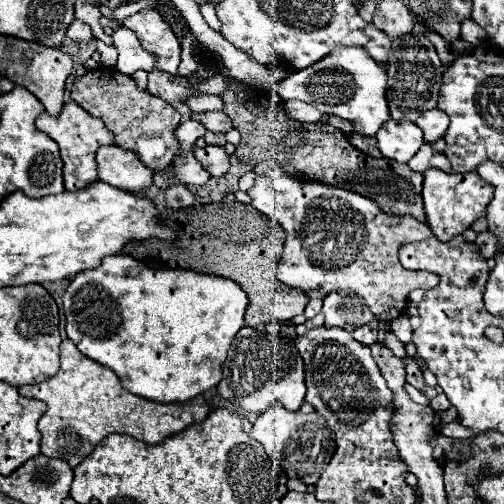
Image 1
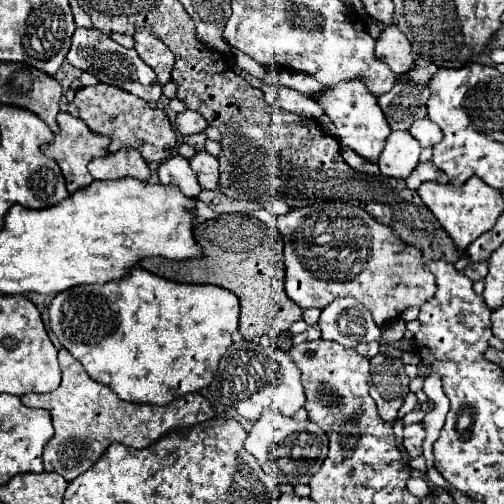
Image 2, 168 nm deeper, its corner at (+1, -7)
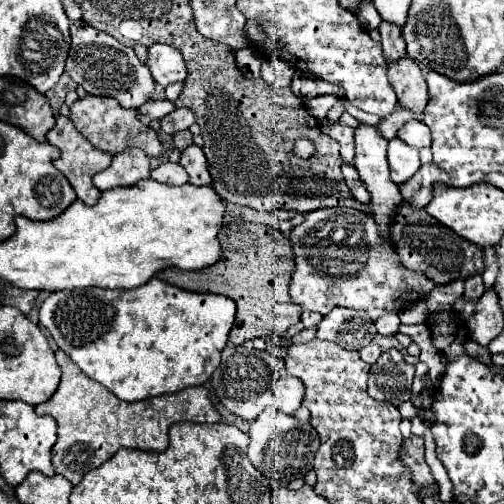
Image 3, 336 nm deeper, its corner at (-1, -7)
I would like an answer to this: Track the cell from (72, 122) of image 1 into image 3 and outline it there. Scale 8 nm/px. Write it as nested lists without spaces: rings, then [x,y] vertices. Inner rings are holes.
[[[62,115],[56,117],[56,125],[54,125],[54,127],[50,129],[50,133],[48,133],[48,143],[56,145],[56,147],[60,149],[60,157],[54,161],[54,165],[56,165],[58,171],[70,181],[70,185],[74,187],[78,199],[84,201],[86,205],[94,205],[94,203],[98,201],[98,197],[100,197],[100,191],[92,185],[92,175],[98,173],[98,171],[102,171],[102,169],[106,169],[106,167],[110,167],[112,155],[94,149],[94,147],[76,131],[72,119],[62,117]]]

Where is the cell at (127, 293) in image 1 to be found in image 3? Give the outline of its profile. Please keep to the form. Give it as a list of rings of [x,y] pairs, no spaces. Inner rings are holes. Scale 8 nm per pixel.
[[[158,277],[132,289],[72,289],[56,291],[40,305],[40,323],[76,365],[94,381],[102,383],[122,401],[144,401],[164,393],[178,393],[186,387],[204,385],[220,365],[220,353],[228,343],[236,315],[236,303],[226,295],[192,293]]]

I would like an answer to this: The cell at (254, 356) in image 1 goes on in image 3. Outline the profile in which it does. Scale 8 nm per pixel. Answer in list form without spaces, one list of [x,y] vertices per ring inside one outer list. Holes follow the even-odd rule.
[[[228,345],[222,351],[222,363],[214,371],[210,383],[220,403],[246,421],[254,421],[266,407],[276,407],[286,415],[294,415],[304,399],[304,385],[300,383],[300,379],[286,373],[284,359],[278,359],[268,351],[250,349],[246,345]]]

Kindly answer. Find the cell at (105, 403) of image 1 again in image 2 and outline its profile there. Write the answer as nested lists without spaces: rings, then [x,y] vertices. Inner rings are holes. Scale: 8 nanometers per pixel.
[[[66,349],[58,351],[58,361],[62,369],[60,387],[52,393],[24,395],[22,403],[26,407],[40,407],[50,411],[56,433],[44,447],[44,469],[60,473],[68,483],[88,471],[112,443],[146,449],[174,429],[192,427],[214,417],[210,403],[200,393],[188,393],[170,401],[168,405],[134,405],[118,399],[110,387],[90,379],[84,367]]]

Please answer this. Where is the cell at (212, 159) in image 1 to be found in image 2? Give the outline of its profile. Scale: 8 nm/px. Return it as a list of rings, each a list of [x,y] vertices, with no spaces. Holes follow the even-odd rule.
[[[196,151],[190,159],[190,167],[198,177],[202,189],[216,189],[218,185],[218,159],[208,155],[206,151]]]

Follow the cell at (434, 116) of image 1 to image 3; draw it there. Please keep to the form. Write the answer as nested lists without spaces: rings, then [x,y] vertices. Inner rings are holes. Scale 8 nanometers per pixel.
[[[418,119],[408,121],[408,123],[398,131],[398,137],[400,137],[404,143],[408,143],[408,145],[412,145],[412,147],[418,147],[418,149],[432,145],[432,133],[430,133],[428,127],[426,127],[422,121],[418,121]]]

